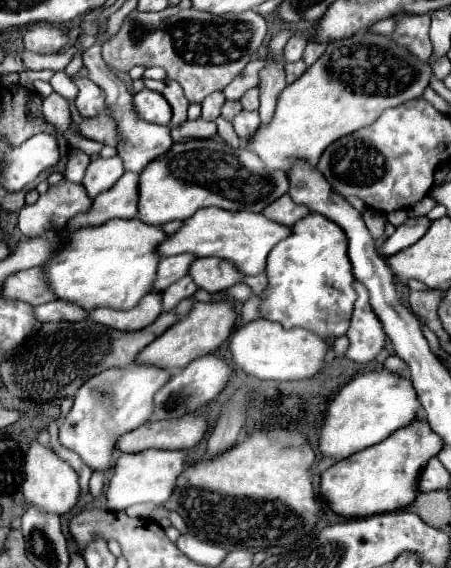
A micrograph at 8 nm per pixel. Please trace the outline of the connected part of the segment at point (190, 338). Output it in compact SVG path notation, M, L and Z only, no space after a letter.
M220 299L220 301L210 301L210 303L194 303L194 307L190 309L190 313L186 317L182 317L176 325L172 325L170 329L166 329L156 341L152 341L140 355L138 359L142 363L154 363L158 367L166 367L166 369L182 369L186 367L190 361L216 351L234 331L238 313L234 311L234 305L228 299Z

